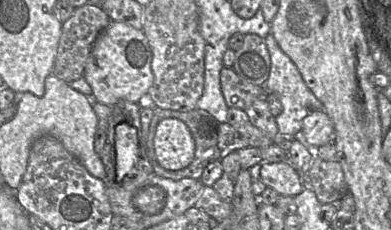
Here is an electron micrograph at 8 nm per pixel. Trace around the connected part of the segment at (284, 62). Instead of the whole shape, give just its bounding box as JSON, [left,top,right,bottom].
[261,33,323,137]

